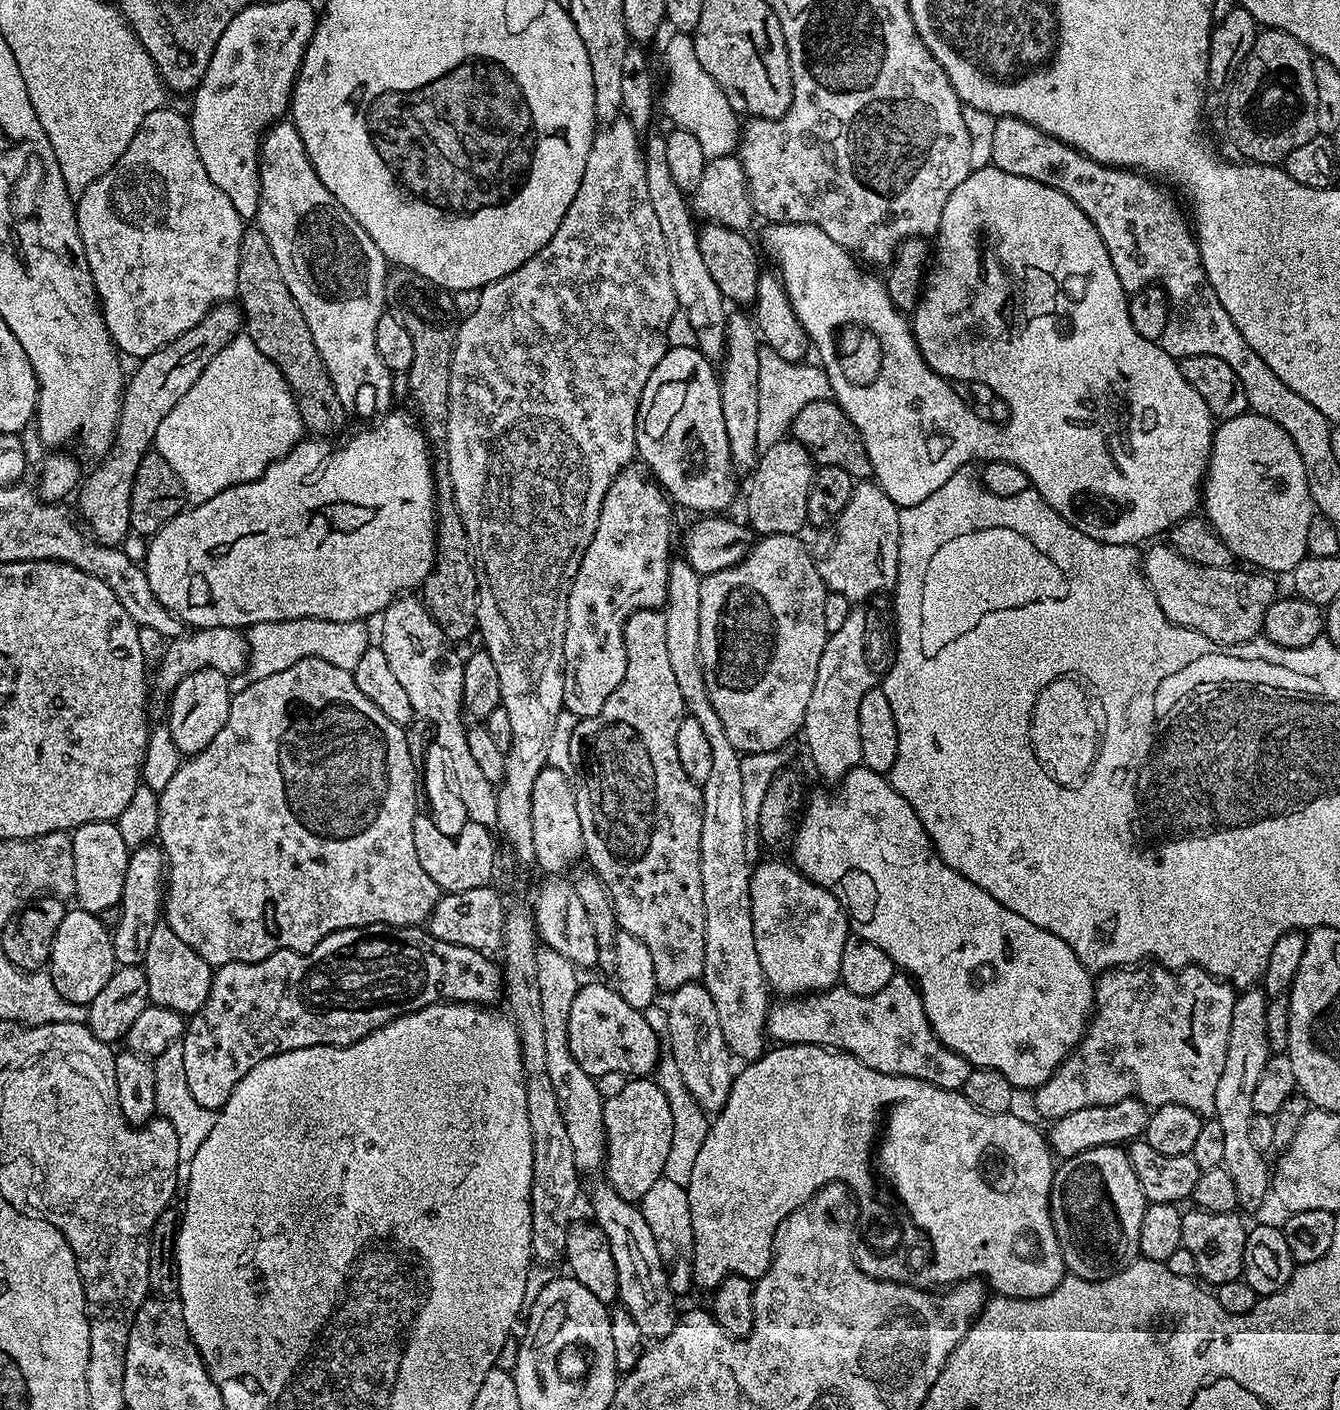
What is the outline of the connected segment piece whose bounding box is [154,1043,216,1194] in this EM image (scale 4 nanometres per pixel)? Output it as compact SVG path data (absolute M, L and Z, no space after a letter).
M183 1043L174 1046L166 1046L162 1054L155 1057L154 1063L154 1090L156 1091L157 1113L170 1126L174 1126L174 1134L178 1134L178 1174L176 1175L177 1193L183 1194L188 1190L188 1179L190 1178L190 1162L194 1154L198 1154L198 1146L206 1142L210 1130L214 1130L216 1112L206 1110L206 1106L198 1106L194 1102L194 1094L190 1094L190 1086L186 1086L186 1066L182 1059Z

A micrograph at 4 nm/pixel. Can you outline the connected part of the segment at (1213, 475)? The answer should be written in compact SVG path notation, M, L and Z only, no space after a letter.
M1249 410L1238 418L1219 421L1215 425L1212 434L1212 453L1208 459L1208 471L1204 473L1204 482L1202 485L1202 512L1206 517L1208 524L1213 531L1220 536L1222 542L1232 551L1233 557L1237 561L1245 560L1245 565L1255 566L1268 574L1277 574L1276 572L1291 573L1292 569L1298 566L1300 562L1308 555L1306 546L1306 529L1310 526L1310 518L1314 515L1314 505L1310 498L1310 490L1306 482L1306 470L1302 466L1302 458L1286 430L1282 430L1280 424L1270 422L1270 418L1258 416L1255 412Z

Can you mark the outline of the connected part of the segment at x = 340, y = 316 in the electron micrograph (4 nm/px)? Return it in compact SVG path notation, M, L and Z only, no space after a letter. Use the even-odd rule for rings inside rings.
M284 118L273 124L260 141L260 201L254 220L262 234L266 234L270 250L274 250L278 270L282 270L282 278L286 278L286 286L290 286L290 294L294 294L294 302L298 302L298 310L302 310L302 318L306 318L310 334L314 334L314 346L318 346L318 354L322 354L322 362L326 362L334 390L338 390L344 405L351 405L352 399L363 388L369 388L377 413L387 413L393 407L394 374L386 362L382 362L382 354L378 354L374 330L378 330L378 318L382 318L386 311L390 264L382 250L374 246L374 238L358 226L354 214L350 214L350 210L346 210L346 206L342 206L342 202L322 186L322 178L318 178L312 159L306 154L302 134L298 134L291 119Z

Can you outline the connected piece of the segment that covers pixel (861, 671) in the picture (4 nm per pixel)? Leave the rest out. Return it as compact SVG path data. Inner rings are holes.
M853 607L846 618L842 630L828 633L828 641L822 650L822 658L818 662L818 678L814 678L814 694L810 694L810 706L806 706L806 718L802 729L802 737L808 743L808 756L816 767L816 772L824 780L839 782L849 770L857 767L862 761L862 738L858 738L858 706L862 702L862 694L874 687L872 668L868 665L868 656L864 651L868 648L868 616L863 607Z

